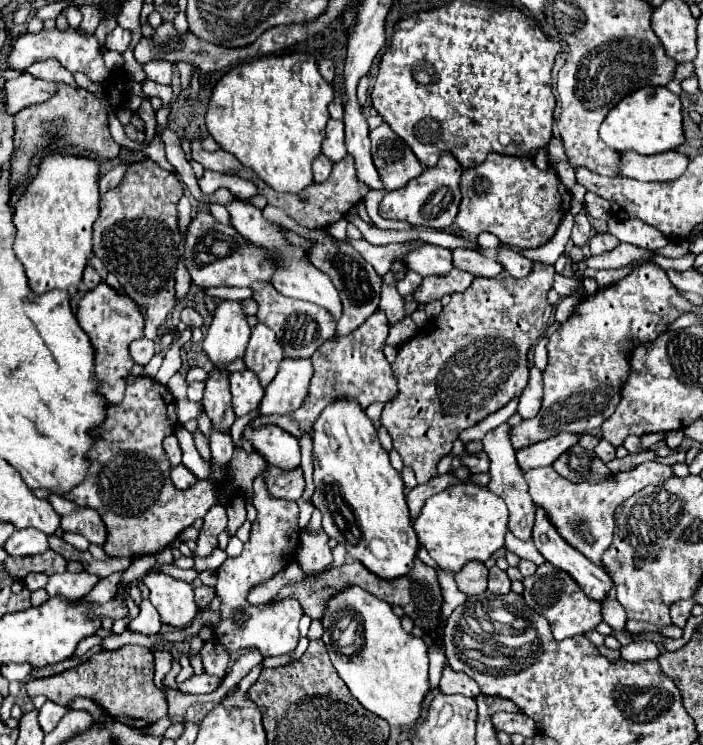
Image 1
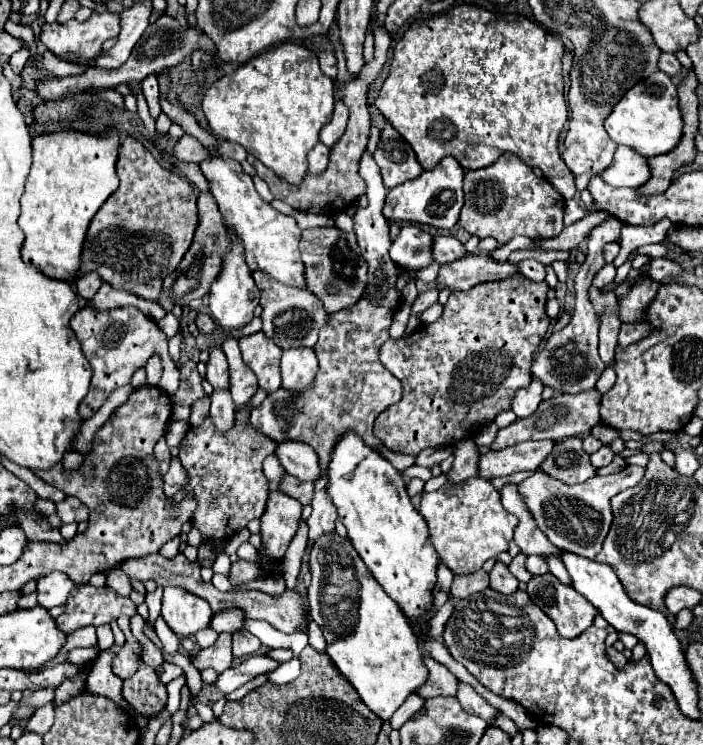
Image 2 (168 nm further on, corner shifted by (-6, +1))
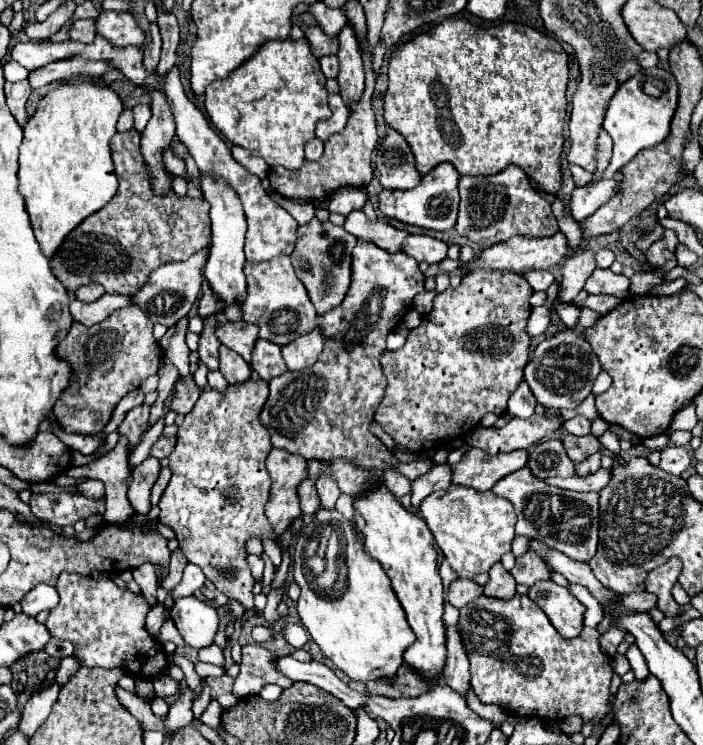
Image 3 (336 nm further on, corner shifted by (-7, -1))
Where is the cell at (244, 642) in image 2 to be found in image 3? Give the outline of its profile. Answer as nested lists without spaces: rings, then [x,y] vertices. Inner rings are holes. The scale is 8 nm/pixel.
[[[257,643],[243,645],[243,659],[239,663],[241,671],[235,677],[233,693],[239,697],[257,695],[269,683],[277,683],[279,687],[287,689],[291,681],[281,677],[281,673],[277,673],[273,661],[275,661],[275,655],[265,647]]]

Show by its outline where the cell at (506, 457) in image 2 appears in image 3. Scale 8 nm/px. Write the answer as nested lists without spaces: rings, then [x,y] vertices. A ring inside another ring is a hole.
[[[469,449],[459,465],[453,467],[453,483],[489,491],[501,477],[527,467],[527,459],[529,451],[513,451],[489,457],[487,453],[481,453],[481,449]]]

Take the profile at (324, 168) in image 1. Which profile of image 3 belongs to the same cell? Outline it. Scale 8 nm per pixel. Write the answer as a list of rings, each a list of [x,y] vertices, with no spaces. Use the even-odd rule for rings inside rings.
[[[319,139],[309,141],[309,145],[305,145],[305,159],[307,161],[317,161],[323,155],[323,143]]]

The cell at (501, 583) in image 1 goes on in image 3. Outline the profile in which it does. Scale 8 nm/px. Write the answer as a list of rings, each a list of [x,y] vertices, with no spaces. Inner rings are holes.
[[[495,563],[489,569],[489,583],[485,585],[485,595],[497,597],[497,599],[509,599],[509,597],[515,597],[517,593],[515,587],[517,583],[513,581],[513,575],[501,563]]]

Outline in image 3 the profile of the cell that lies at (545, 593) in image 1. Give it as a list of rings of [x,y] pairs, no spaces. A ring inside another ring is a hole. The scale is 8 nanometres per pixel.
[[[551,579],[539,581],[533,585],[527,593],[549,617],[551,625],[567,639],[573,639],[583,629],[583,617],[585,617],[585,605],[577,601],[567,587],[561,587],[553,583]]]

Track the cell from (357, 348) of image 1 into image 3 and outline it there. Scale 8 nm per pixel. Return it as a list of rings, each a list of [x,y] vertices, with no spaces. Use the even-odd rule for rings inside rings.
[[[357,239],[353,249],[353,287],[337,309],[319,317],[325,339],[321,361],[301,373],[287,371],[269,383],[269,397],[259,413],[259,421],[269,429],[273,447],[287,449],[303,459],[349,459],[359,465],[365,465],[369,459],[379,459],[383,467],[397,461],[383,441],[371,433],[373,415],[387,389],[379,357],[385,351],[385,337],[401,323],[403,313],[411,309],[413,297],[423,291],[423,281],[425,275],[413,257],[405,253],[391,255],[371,241]],[[377,291],[387,291],[385,295],[397,291],[397,305],[395,301],[389,303],[393,311],[397,307],[397,319],[383,317],[381,311],[369,311],[369,299]]]

